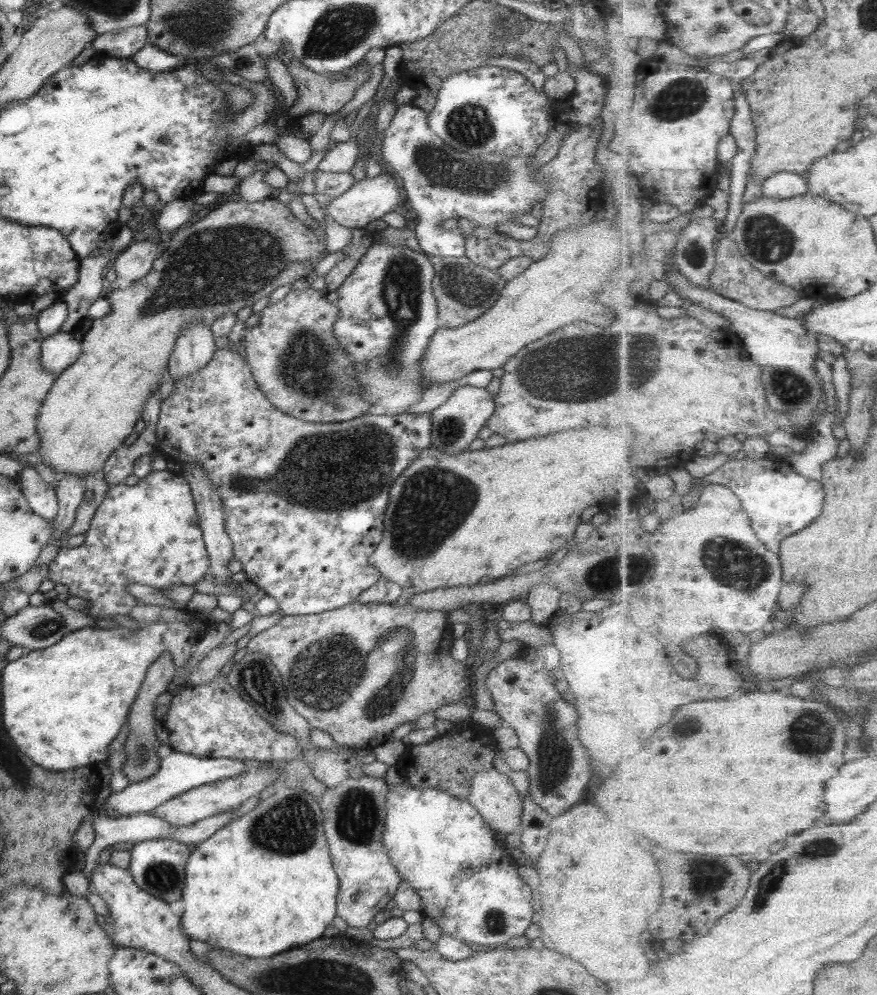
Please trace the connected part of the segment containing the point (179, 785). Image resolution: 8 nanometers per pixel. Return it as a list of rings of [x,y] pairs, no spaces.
[[[171,750],[169,755],[160,759],[159,768],[153,776],[139,782],[129,783],[122,791],[109,793],[97,811],[113,810],[113,812],[119,814],[119,817],[126,814],[135,814],[136,812],[149,813],[167,799],[179,796],[179,794],[187,789],[210,782],[217,782],[228,776],[239,774],[245,769],[247,769],[246,766],[240,760],[199,758]]]

